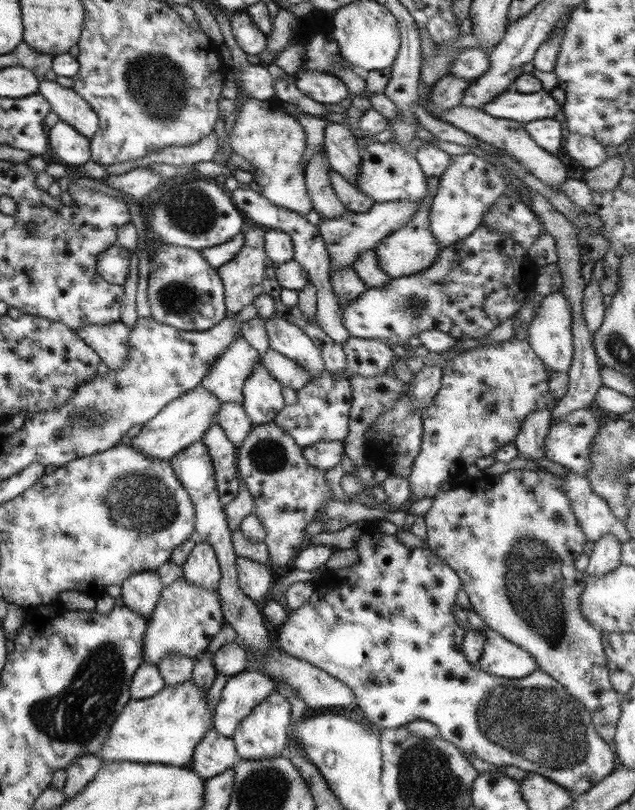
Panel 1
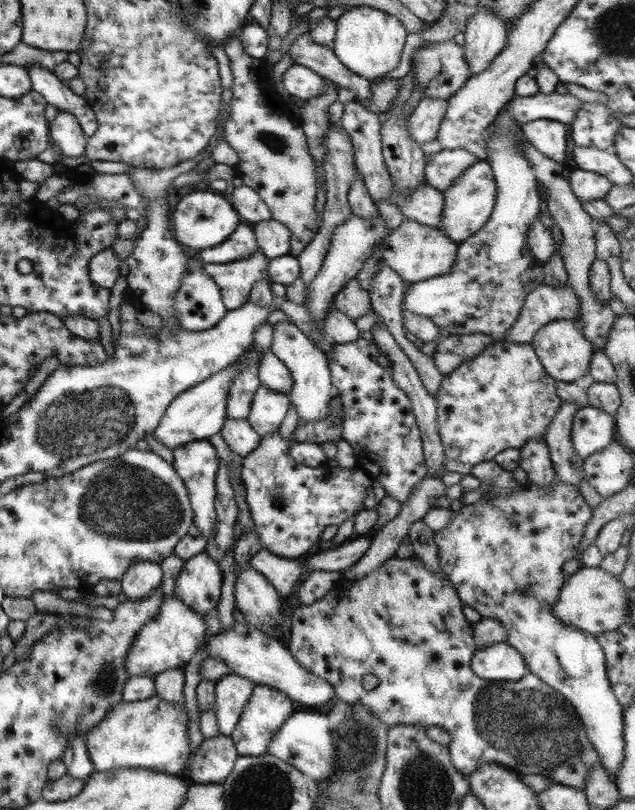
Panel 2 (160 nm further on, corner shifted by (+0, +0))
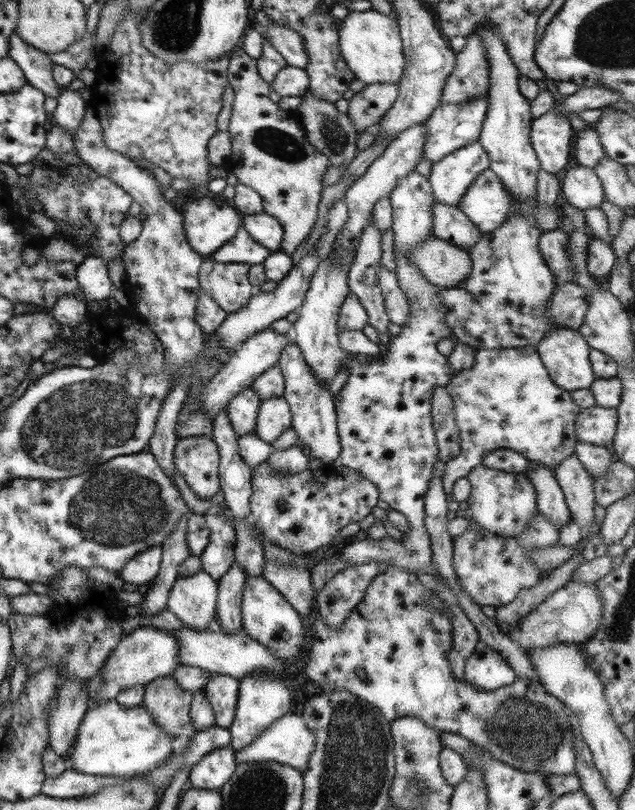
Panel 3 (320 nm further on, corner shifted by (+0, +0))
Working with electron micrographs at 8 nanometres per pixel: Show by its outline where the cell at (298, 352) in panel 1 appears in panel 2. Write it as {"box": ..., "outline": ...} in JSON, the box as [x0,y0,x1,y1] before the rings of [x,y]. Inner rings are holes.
{"box":[269,323,337,423],"outline":[[[277,323],[273,326],[272,342],[269,352],[281,361],[291,375],[292,387],[288,392],[288,402],[295,408],[297,419],[303,423],[321,421],[329,415],[329,400],[337,395],[330,383],[330,370],[326,354],[306,338],[290,323]]]}

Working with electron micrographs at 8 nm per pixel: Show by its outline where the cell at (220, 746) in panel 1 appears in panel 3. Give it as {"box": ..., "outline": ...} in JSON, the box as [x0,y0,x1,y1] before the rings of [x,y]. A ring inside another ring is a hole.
{"box":[189,745,236,791],"outline":[[[230,745],[207,752],[189,770],[193,789],[218,791],[227,783],[236,768],[235,754]]]}

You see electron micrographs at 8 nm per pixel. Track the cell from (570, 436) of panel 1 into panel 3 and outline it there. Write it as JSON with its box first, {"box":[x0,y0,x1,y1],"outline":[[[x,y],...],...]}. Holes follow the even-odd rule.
{"box":[574,405,617,450],"outline":[[[597,405],[581,409],[574,426],[578,442],[586,442],[609,450],[609,444],[612,443],[617,429],[617,412],[615,409]]]}

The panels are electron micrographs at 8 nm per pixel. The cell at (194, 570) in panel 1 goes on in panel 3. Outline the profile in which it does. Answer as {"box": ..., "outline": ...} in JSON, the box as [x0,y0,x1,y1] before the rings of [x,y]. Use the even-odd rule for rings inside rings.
{"box":[165,571,217,630],"outline":[[[204,571],[175,579],[165,609],[187,629],[206,630],[215,620],[217,582]]]}

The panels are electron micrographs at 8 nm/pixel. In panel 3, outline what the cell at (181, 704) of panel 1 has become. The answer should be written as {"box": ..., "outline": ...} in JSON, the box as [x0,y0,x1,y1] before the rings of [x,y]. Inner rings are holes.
{"box":[66,699,176,779],"outline":[[[115,699],[89,706],[77,727],[66,760],[68,768],[85,775],[129,779],[163,766],[176,750],[176,741],[169,738],[140,704],[125,708]]]}

